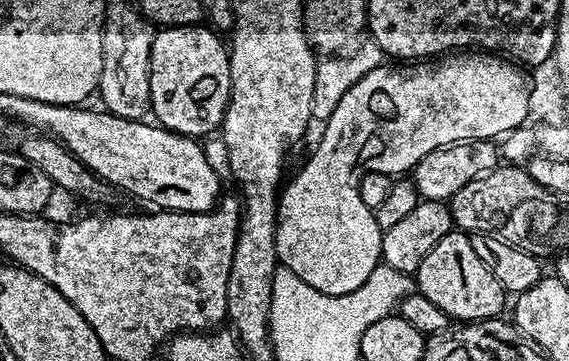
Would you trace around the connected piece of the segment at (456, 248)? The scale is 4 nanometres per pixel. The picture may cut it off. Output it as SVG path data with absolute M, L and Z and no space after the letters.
M460 229L449 231L447 237L443 237L443 241L439 241L439 245L435 245L435 249L423 257L415 272L415 287L453 321L495 319L507 307L507 293L499 281L491 277L491 269L479 261L475 249L471 249L469 235Z

